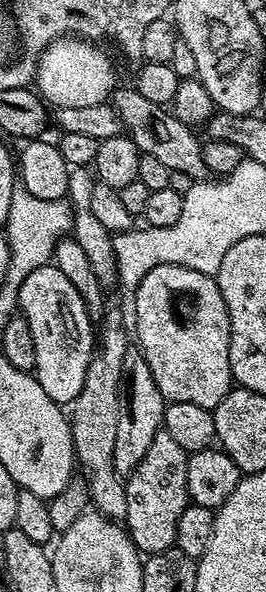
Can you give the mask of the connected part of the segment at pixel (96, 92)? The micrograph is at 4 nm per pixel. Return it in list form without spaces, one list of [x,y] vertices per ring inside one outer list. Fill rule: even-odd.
[[[73,35],[60,36],[54,40],[41,54],[35,70],[34,83],[40,97],[56,109],[108,103],[117,87],[115,68],[111,65],[110,58],[99,48],[102,47]]]

